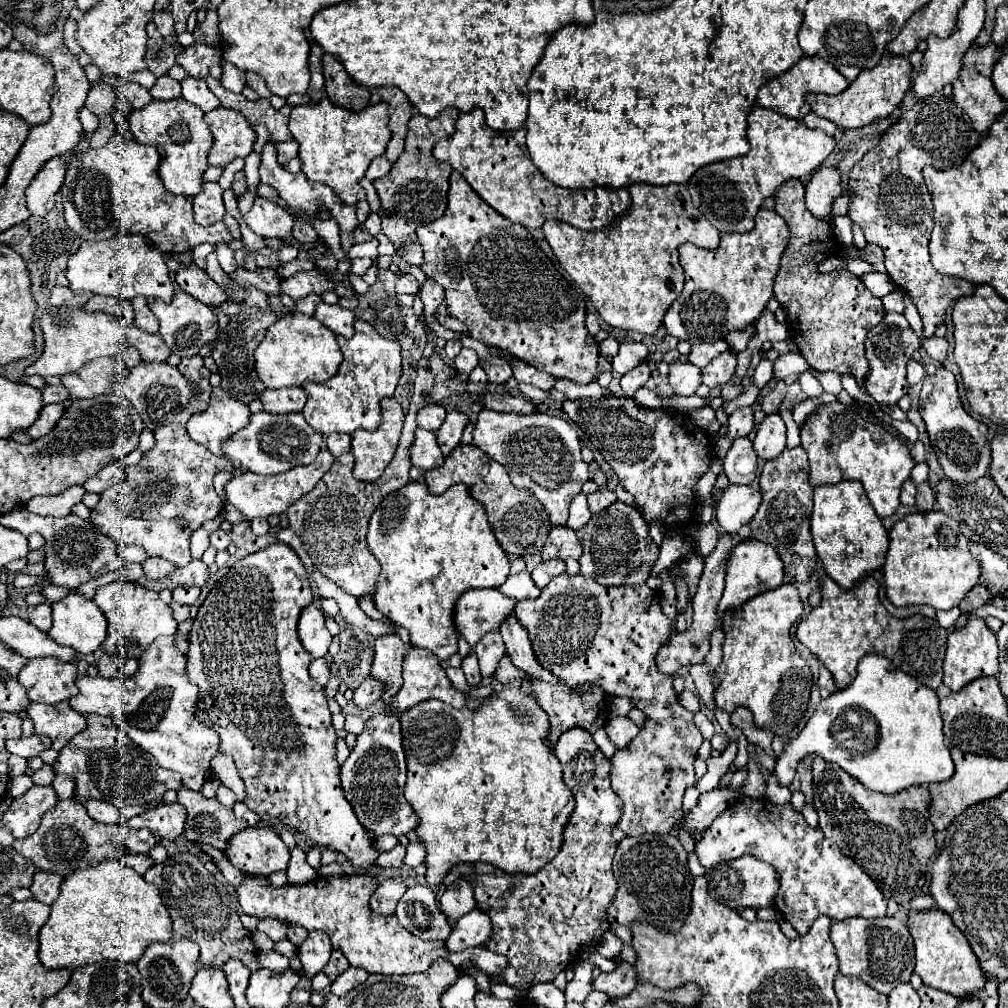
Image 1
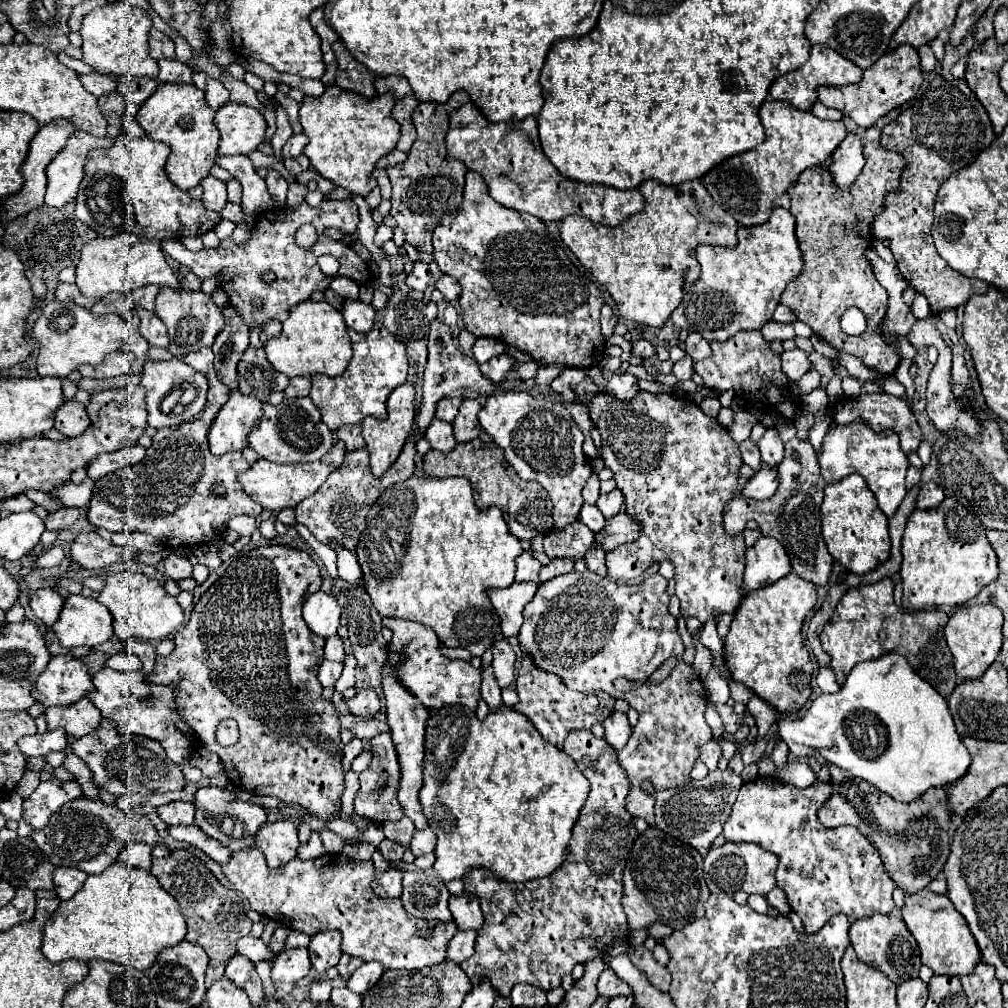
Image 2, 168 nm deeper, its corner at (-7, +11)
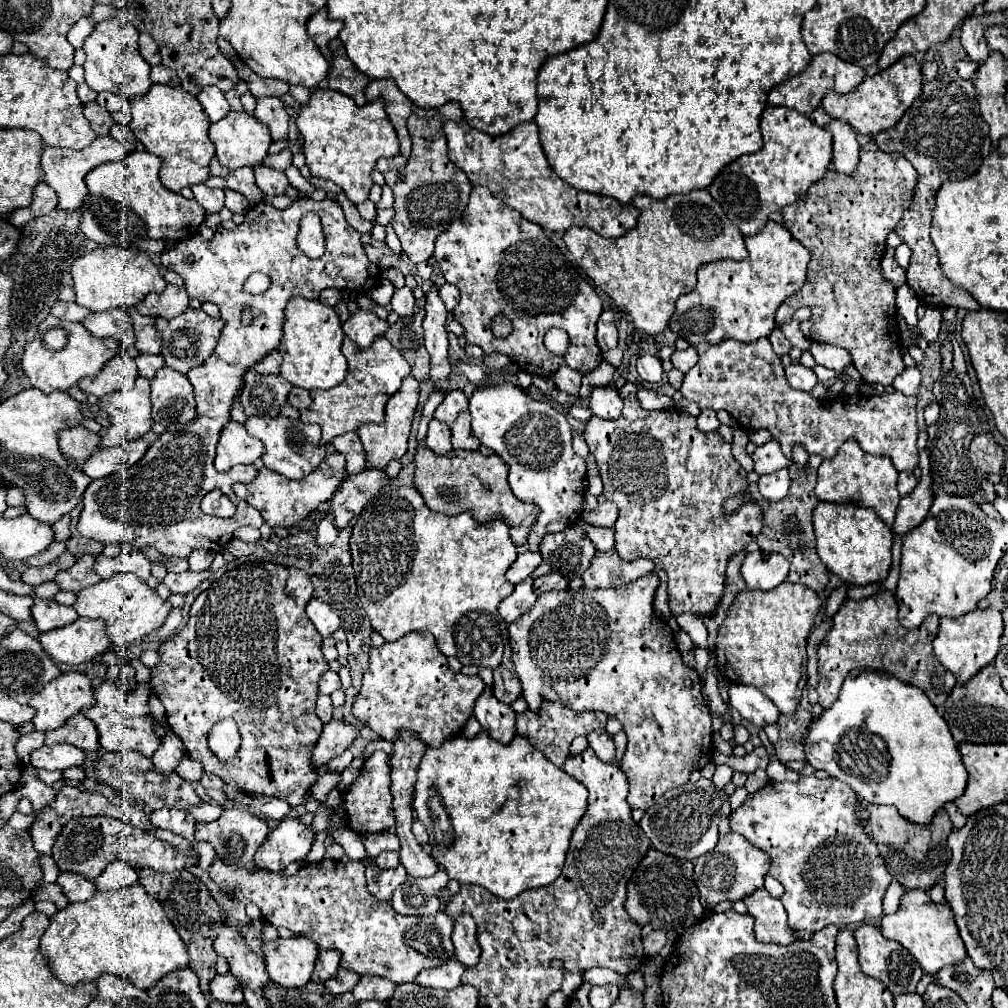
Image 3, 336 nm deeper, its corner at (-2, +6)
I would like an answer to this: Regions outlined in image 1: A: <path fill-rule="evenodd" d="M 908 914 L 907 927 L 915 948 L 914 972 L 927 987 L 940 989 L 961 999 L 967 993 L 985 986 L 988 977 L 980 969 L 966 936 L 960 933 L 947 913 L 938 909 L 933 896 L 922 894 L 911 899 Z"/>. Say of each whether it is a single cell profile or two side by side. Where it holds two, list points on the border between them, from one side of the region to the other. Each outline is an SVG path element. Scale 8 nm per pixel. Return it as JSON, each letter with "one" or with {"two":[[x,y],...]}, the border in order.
{"A":{"two":[[935,906],[920,910],[908,909]]}}

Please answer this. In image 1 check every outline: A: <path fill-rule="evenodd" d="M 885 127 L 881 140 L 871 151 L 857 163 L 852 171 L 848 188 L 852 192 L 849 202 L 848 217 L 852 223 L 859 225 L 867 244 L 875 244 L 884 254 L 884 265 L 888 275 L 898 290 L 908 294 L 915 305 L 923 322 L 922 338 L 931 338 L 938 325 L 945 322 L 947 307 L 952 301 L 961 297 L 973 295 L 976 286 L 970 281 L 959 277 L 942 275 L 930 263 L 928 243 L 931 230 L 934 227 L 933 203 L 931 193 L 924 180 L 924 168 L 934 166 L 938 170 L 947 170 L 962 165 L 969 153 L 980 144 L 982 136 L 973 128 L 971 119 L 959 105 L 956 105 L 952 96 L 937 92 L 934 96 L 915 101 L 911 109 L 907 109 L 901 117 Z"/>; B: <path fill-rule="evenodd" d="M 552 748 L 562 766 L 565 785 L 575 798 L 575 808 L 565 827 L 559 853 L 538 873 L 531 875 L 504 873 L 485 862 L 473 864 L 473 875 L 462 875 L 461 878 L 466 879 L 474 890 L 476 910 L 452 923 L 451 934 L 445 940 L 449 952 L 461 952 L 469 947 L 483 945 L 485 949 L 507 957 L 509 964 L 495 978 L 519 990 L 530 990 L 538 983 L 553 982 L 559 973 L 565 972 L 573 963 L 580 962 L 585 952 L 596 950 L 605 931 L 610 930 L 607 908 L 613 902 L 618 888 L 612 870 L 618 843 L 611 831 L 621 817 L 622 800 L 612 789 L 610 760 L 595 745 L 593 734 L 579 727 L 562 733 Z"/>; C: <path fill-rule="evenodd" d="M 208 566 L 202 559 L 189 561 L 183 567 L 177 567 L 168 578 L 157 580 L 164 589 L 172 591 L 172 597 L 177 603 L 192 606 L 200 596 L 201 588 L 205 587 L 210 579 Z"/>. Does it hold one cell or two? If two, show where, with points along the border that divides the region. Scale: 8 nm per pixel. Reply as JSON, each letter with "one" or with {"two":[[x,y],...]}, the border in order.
{"A":"one","B":{"two":[[476,910],[484,912],[491,923],[490,935],[483,945]]},"C":{"two":[[200,588],[182,585],[177,586],[172,592]]}}

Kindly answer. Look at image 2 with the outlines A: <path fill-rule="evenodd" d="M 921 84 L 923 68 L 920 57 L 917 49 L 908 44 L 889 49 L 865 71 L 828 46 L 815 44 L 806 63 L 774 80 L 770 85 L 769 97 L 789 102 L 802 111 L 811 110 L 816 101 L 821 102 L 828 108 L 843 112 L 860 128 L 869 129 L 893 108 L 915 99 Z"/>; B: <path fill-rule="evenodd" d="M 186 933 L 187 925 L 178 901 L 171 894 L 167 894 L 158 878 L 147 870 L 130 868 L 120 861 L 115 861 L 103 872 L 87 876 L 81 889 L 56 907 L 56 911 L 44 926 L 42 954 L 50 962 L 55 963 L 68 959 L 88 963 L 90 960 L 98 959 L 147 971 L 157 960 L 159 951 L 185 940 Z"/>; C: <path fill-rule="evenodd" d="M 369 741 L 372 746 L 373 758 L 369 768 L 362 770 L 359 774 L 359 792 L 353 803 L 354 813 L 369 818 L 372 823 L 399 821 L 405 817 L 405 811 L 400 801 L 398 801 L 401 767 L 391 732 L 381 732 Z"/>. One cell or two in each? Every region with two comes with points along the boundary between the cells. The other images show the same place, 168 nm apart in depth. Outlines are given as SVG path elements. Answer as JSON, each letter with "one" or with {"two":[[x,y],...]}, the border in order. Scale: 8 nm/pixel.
{"A":{"two":[[863,71],[861,77],[854,83],[818,86],[815,89],[817,100]]},"B":"one","C":"one"}

